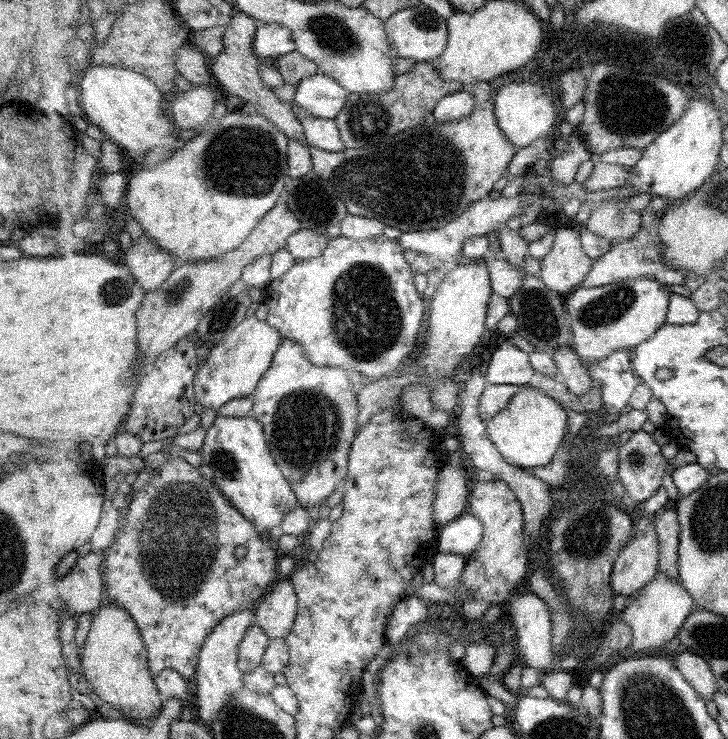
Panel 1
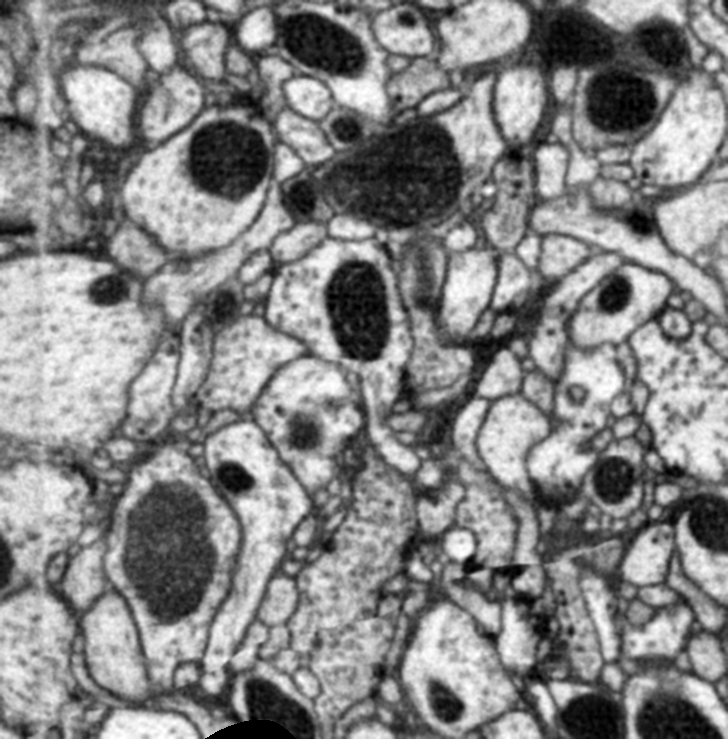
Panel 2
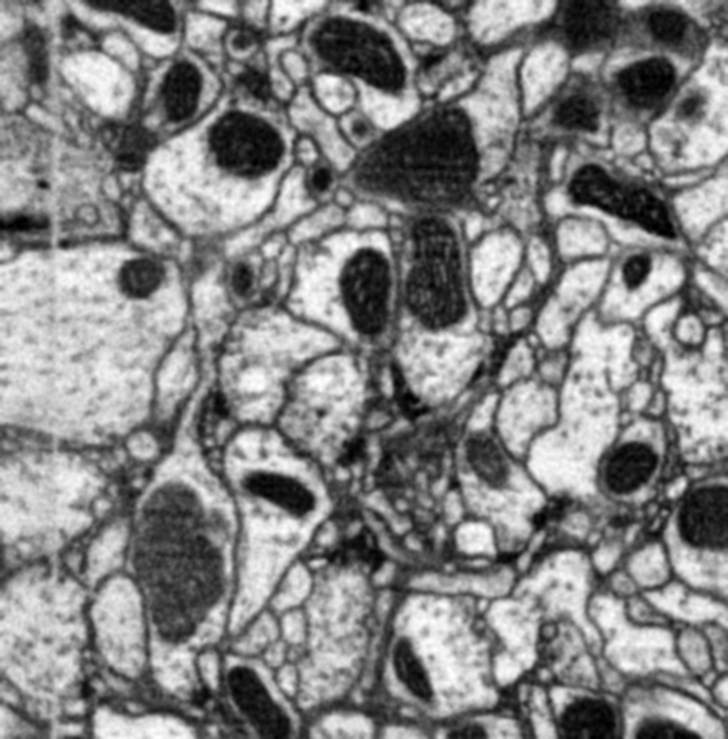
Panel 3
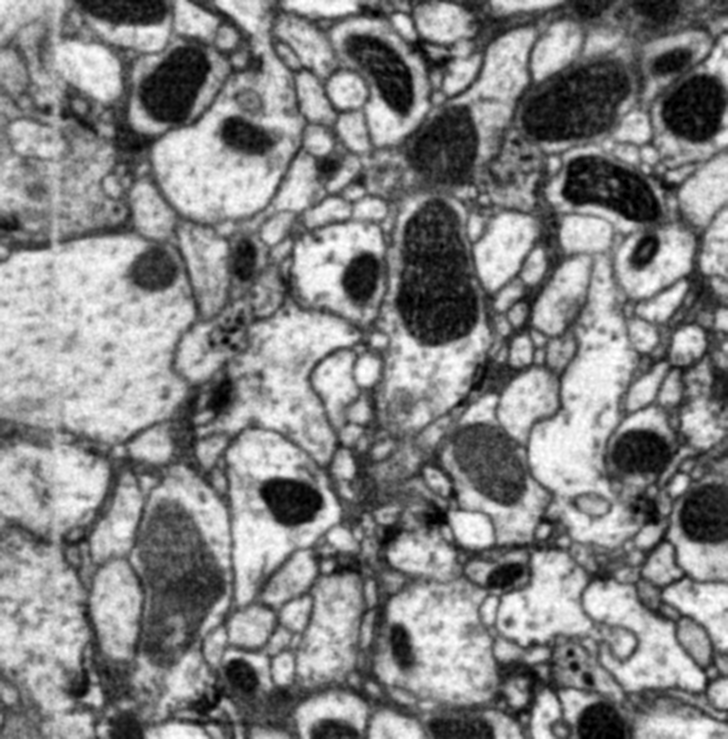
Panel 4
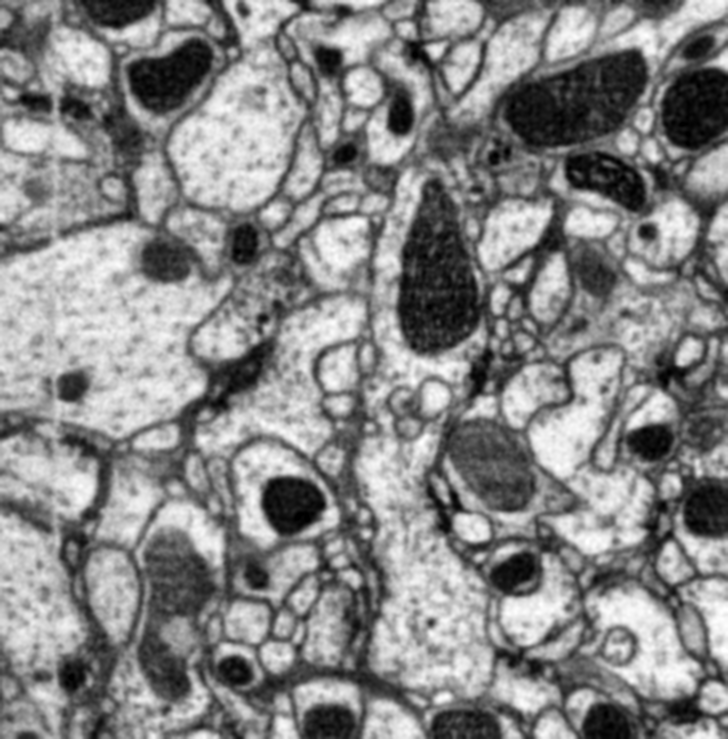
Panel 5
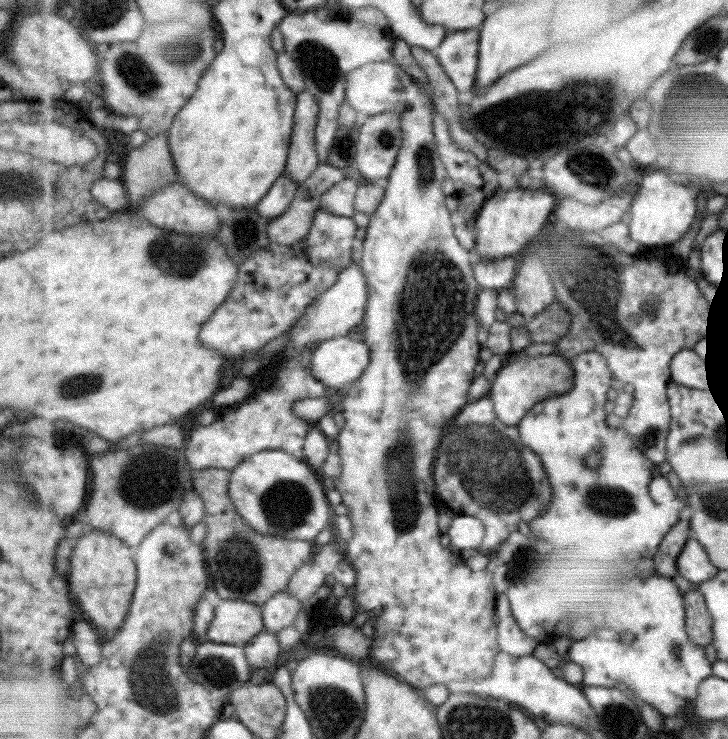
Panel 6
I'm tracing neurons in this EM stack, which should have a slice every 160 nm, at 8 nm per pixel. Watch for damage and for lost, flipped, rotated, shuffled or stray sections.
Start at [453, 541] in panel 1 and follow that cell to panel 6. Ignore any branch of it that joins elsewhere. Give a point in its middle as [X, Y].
[468, 533]

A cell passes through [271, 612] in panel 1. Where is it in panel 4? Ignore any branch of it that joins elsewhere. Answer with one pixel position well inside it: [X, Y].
[295, 579]

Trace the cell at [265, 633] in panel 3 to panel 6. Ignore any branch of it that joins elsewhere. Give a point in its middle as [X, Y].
[237, 624]

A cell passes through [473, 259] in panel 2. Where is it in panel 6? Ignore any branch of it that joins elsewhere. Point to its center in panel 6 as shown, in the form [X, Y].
[506, 225]

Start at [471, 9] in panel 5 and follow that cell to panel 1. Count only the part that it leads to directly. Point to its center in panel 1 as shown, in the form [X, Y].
[418, 33]

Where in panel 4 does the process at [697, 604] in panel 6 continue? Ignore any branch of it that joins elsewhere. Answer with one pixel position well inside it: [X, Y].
[696, 638]

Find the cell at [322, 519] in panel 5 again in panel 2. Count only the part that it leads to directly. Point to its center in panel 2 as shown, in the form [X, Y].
[269, 500]

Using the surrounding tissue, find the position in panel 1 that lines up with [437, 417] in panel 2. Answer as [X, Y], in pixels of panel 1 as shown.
[449, 401]

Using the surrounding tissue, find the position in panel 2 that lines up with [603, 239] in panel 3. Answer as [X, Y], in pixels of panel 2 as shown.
[590, 243]

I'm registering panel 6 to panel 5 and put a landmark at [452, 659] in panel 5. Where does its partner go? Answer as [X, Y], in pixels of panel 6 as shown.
[460, 655]

